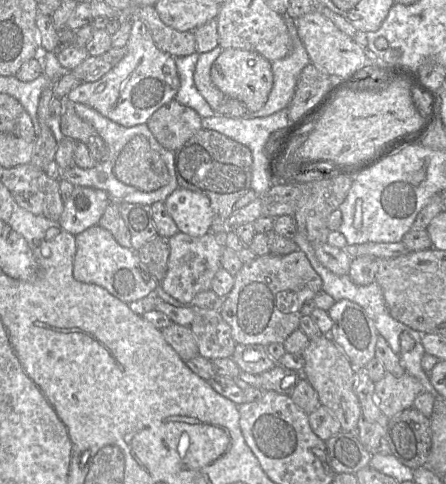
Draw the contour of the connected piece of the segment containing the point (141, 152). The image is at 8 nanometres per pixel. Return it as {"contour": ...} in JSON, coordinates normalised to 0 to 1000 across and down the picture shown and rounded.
{"contour":[[[318,279],[298,283],[278,302],[253,357],[274,378],[323,397],[348,395],[379,376],[370,335]]]}

